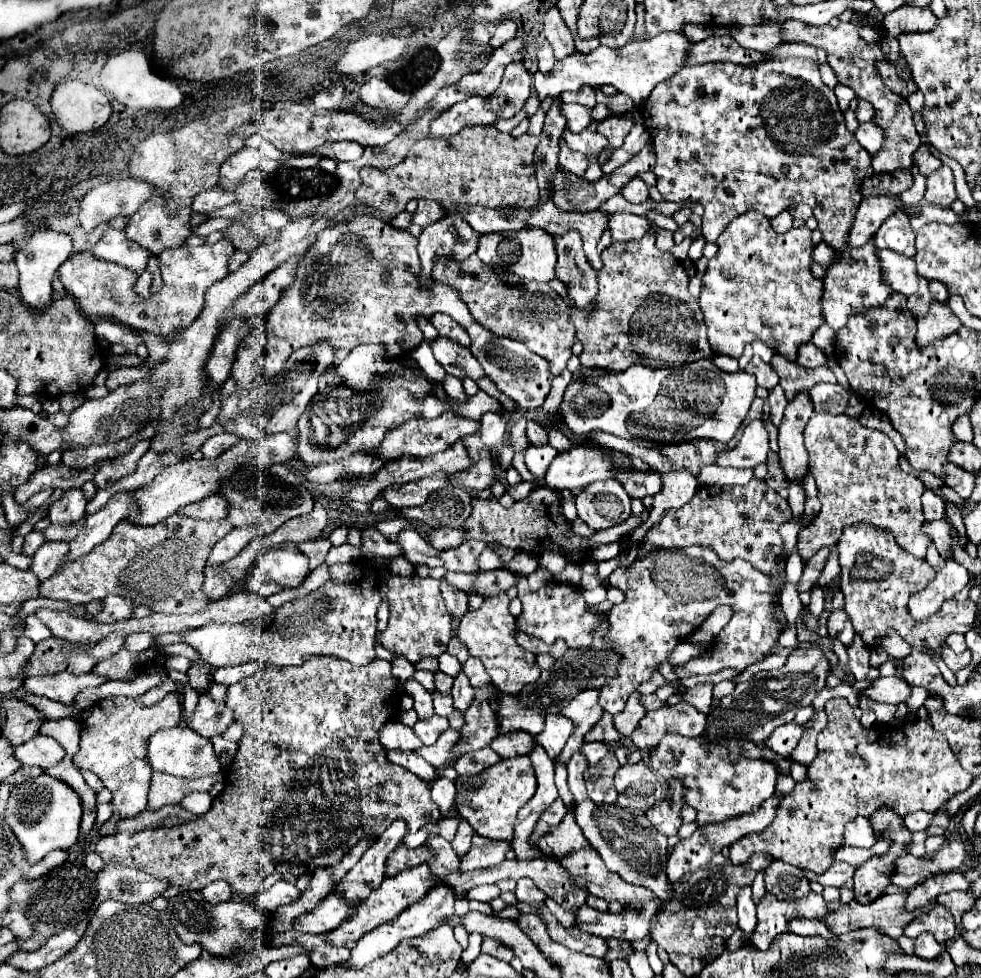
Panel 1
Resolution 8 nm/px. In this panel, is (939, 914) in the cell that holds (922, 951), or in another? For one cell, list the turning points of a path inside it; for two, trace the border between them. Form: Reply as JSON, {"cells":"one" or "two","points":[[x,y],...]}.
{"cells":"two","points":[[920,935],[923,932],[928,932],[930,935],[934,936],[935,940],[938,940],[940,943],[943,944]]}

